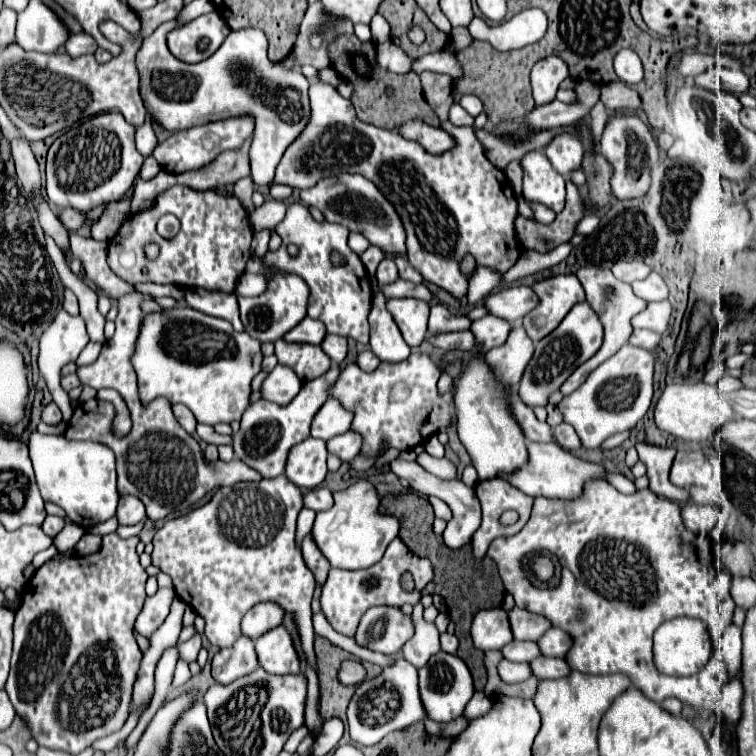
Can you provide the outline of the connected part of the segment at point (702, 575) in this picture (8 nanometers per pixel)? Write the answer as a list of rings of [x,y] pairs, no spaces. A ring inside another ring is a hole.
[[[588,482],[586,484],[586,490],[584,490],[584,496],[580,496],[580,500],[574,500],[574,502],[560,502],[560,500],[548,500],[548,498],[534,498],[534,508],[532,508],[532,516],[530,520],[526,522],[526,526],[516,534],[516,536],[510,536],[510,538],[496,538],[490,548],[488,548],[488,556],[498,564],[498,570],[500,570],[500,578],[502,578],[502,584],[506,588],[508,594],[512,594],[514,602],[518,608],[524,608],[524,610],[530,610],[530,612],[536,612],[540,616],[546,616],[552,626],[558,626],[562,630],[566,630],[572,638],[574,638],[574,646],[570,648],[566,660],[568,664],[572,664],[574,670],[580,670],[580,672],[588,672],[588,674],[616,674],[616,672],[624,672],[632,678],[632,684],[650,700],[654,700],[656,704],[660,704],[662,700],[666,698],[678,698],[680,702],[692,706],[700,720],[716,720],[716,728],[718,728],[718,700],[720,700],[720,692],[728,680],[728,672],[726,672],[726,662],[722,658],[722,650],[718,646],[726,626],[732,623],[732,618],[735,610],[735,603],[730,595],[730,587],[732,582],[732,574],[726,566],[722,566],[716,558],[714,558],[711,552],[711,542],[707,541],[709,534],[696,534],[690,532],[684,522],[682,522],[682,516],[680,516],[680,504],[674,502],[674,500],[668,500],[668,498],[660,498],[656,496],[654,492],[650,490],[638,490],[636,494],[622,494],[618,492],[612,484],[608,482]],[[538,552],[550,552],[554,554],[560,564],[562,564],[562,580],[560,584],[554,588],[554,590],[538,590],[534,588],[532,584],[520,584],[522,582],[522,560],[532,556],[532,554],[538,554]],[[678,616],[692,616],[692,618],[698,618],[705,623],[706,628],[710,630],[710,636],[712,636],[712,656],[708,660],[708,664],[698,672],[698,674],[692,674],[692,676],[686,676],[686,678],[678,678],[678,676],[662,676],[658,678],[654,666],[652,666],[652,634],[654,630],[672,620],[672,618],[678,618]]]

